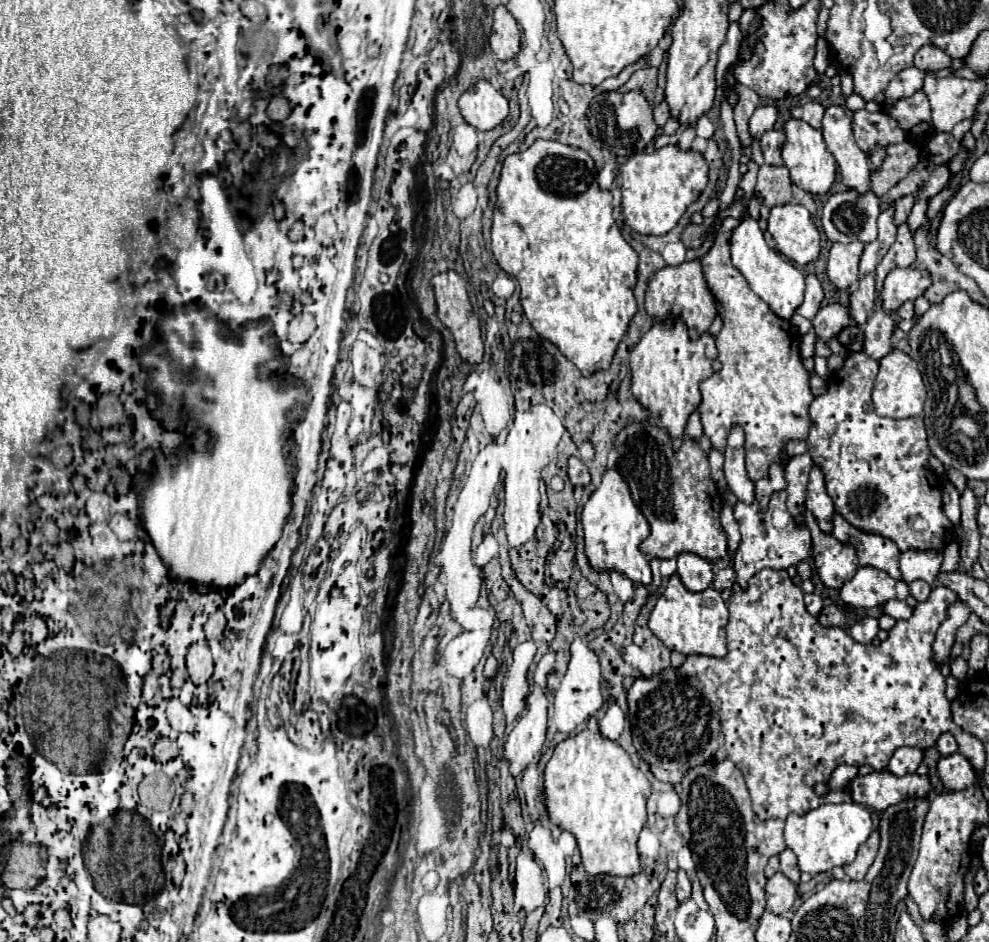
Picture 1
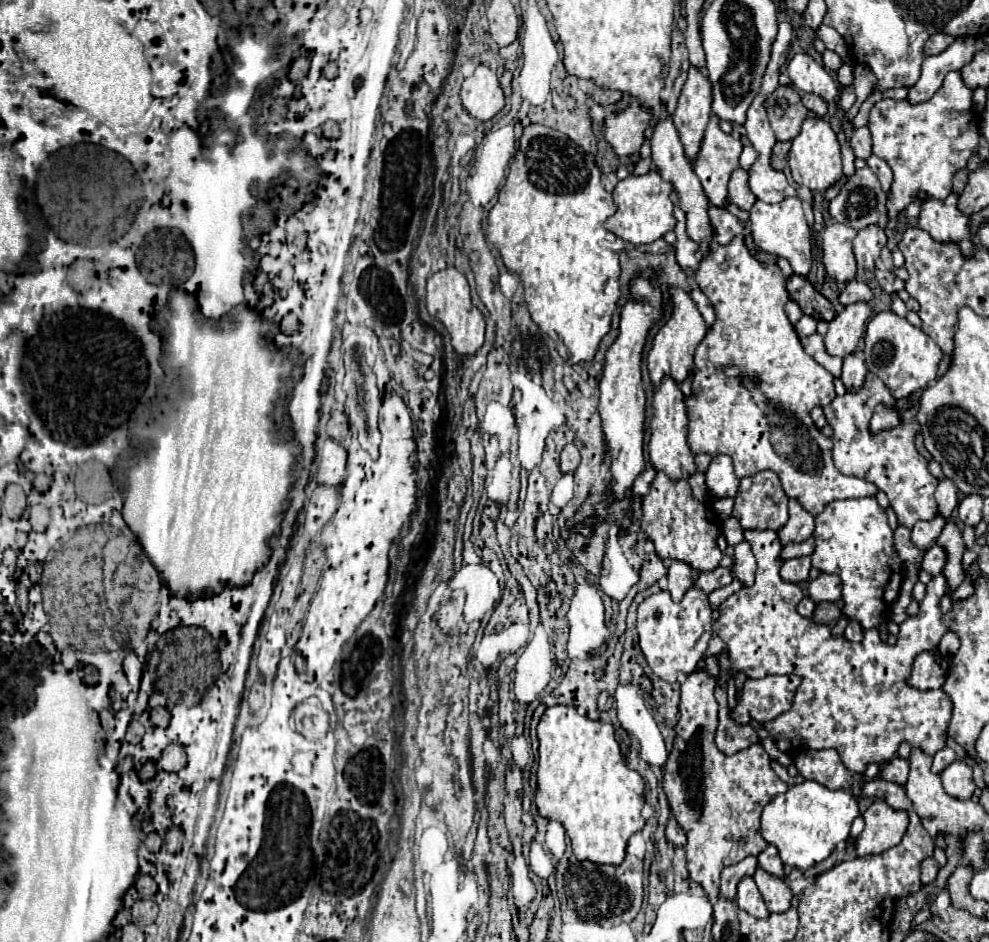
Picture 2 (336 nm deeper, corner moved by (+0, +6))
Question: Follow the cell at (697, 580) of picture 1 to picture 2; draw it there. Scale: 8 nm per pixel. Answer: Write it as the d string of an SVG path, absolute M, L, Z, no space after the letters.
M673 560L669 564L669 568L667 568L669 592L675 602L679 602L683 598L683 594L697 582L697 576L699 576L699 572L681 560Z

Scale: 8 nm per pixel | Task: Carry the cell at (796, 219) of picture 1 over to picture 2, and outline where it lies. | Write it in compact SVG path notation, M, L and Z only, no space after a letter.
M787 196L779 204L765 204L761 200L751 208L751 234L757 248L787 258L799 276L809 276L811 272L811 228L803 216L803 202L797 196Z

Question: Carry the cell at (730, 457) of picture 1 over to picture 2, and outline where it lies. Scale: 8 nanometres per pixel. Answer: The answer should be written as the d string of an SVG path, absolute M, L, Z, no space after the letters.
M715 456L709 470L705 472L707 488L713 496L725 498L725 496L735 496L739 490L739 480L733 472L733 462L727 456Z

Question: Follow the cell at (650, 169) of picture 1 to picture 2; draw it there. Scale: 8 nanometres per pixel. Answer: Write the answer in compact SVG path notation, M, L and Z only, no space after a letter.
M655 168L643 176L629 174L627 178L619 180L613 190L613 198L617 202L617 212L611 218L607 218L607 222L605 222L607 230L611 230L613 234L621 236L625 242L635 244L635 246L649 244L649 242L665 236L665 232L673 230L673 226L677 222L673 218L673 202L669 198L671 192L673 192L673 184L665 182Z

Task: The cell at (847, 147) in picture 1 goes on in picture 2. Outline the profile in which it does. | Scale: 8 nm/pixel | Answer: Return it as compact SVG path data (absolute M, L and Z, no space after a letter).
M795 54L787 66L787 74L791 76L793 86L797 90L807 94L817 94L827 104L833 104L839 96L837 84L829 76L829 72L807 54Z

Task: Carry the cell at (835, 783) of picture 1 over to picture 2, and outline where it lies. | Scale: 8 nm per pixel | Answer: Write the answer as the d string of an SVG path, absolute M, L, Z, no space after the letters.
M807 750L795 758L795 766L805 780L815 780L829 790L849 788L851 772L843 766L835 750Z

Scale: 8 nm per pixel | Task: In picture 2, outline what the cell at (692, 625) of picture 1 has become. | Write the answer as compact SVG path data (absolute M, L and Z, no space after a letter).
M695 586L685 592L681 602L673 602L671 594L665 590L647 596L637 610L637 630L641 650L651 670L667 682L673 682L677 676L687 676L695 672L697 662L705 654L707 644L711 640L711 624L713 616L709 598L703 590Z

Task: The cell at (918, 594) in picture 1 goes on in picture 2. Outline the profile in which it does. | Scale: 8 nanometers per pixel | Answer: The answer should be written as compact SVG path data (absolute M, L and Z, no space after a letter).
M933 544L927 552L925 552L925 556L923 556L923 570L925 572L929 572L931 576L939 576L941 572L943 572L943 566L945 566L945 552L937 546L937 544Z

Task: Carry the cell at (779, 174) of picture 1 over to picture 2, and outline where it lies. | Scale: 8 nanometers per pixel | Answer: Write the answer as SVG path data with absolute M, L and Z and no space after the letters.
M777 142L773 146L773 152L771 152L771 168L773 170L785 170L787 168L787 154L789 154L789 148L791 144L789 142Z

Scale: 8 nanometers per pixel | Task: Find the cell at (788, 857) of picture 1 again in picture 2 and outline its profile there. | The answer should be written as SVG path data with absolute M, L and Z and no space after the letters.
M767 846L763 854L759 854L759 866L773 876L783 876L783 862L779 858L779 850L775 846Z

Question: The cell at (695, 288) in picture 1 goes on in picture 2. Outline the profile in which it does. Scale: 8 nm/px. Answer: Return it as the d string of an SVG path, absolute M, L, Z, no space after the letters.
M671 286L669 294L671 294L671 300L673 300L673 312L667 318L667 322L657 330L657 334L653 338L653 346L647 354L647 368L649 368L649 376L651 376L655 388L659 386L663 376L671 376L675 382L681 384L693 372L695 350L707 334L707 324L705 324L703 316L699 314L691 296L679 286Z

